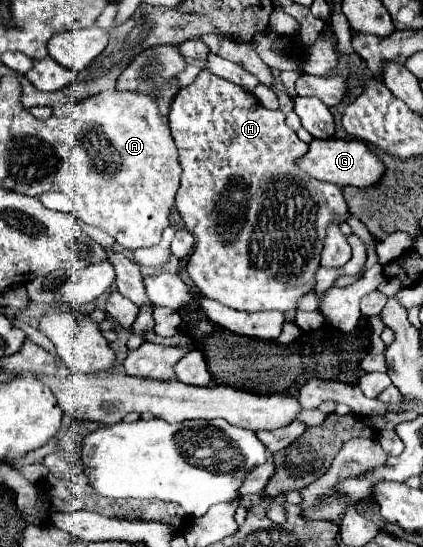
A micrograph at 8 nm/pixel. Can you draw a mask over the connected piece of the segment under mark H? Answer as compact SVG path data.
M202 69L192 85L178 91L178 95L172 101L168 121L170 121L174 143L176 143L178 153L180 153L180 165L184 169L182 171L182 185L178 189L178 195L176 195L176 211L180 213L186 229L196 239L194 253L190 255L190 259L186 263L186 271L188 271L188 277L192 279L192 283L198 287L198 291L204 297L214 299L214 301L218 301L222 305L232 307L232 309L240 309L240 311L270 311L270 309L276 309L276 311L282 311L282 313L294 309L296 301L302 295L306 295L308 291L312 291L312 287L316 285L314 273L316 273L316 269L320 265L320 249L322 249L322 243L324 243L326 227L332 221L342 223L342 221L348 219L348 205L346 205L346 201L342 197L340 187L336 187L332 183L318 181L314 177L308 177L306 173L300 173L300 169L296 167L294 161L308 153L308 145L304 141L300 141L298 135L284 123L284 113L282 111L270 111L270 109L262 107L262 103L252 93L244 91L238 85L232 85L230 81L210 73L208 69Z

